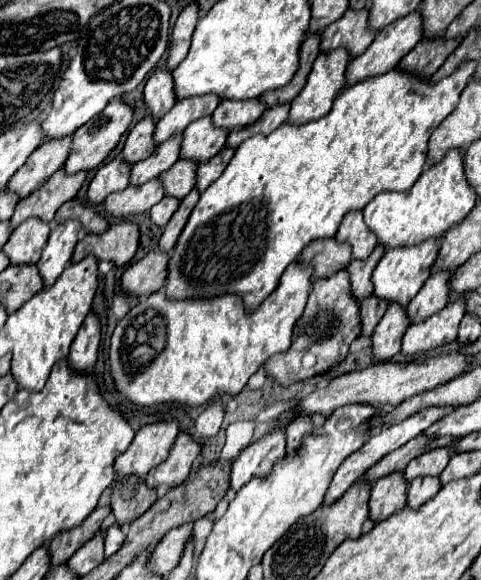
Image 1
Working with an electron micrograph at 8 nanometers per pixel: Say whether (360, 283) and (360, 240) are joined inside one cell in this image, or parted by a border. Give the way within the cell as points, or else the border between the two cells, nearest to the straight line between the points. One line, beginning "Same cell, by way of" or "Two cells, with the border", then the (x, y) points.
Two cells, with the border (352, 259), (366, 260), (373, 253), (373, 250), (377, 247), (378, 243)

